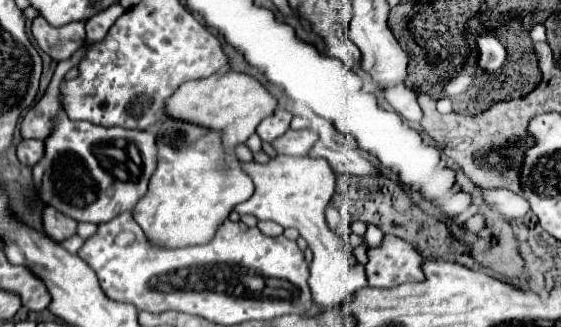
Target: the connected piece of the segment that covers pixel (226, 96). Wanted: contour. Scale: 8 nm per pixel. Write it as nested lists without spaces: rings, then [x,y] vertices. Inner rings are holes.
[[[215,72],[209,78],[187,81],[167,102],[167,114],[175,118],[183,118],[187,122],[195,122],[201,126],[209,126],[211,130],[223,130],[223,142],[227,148],[235,148],[257,130],[259,122],[279,108],[277,98],[253,76],[243,72]]]

